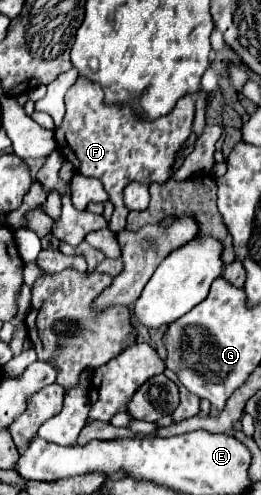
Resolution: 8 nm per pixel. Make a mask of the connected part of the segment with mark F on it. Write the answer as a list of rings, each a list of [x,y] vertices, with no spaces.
[[[78,78],[74,86],[66,92],[66,114],[56,128],[54,138],[60,146],[58,152],[74,164],[74,170],[82,176],[94,176],[102,180],[110,202],[114,204],[114,214],[110,220],[110,230],[120,232],[126,226],[128,208],[124,204],[124,186],[130,182],[144,184],[164,184],[172,176],[172,166],[176,162],[178,150],[184,146],[192,132],[194,120],[194,100],[192,94],[186,94],[178,100],[174,110],[156,120],[144,120],[132,112],[128,104],[106,106],[102,88],[88,80]]]

